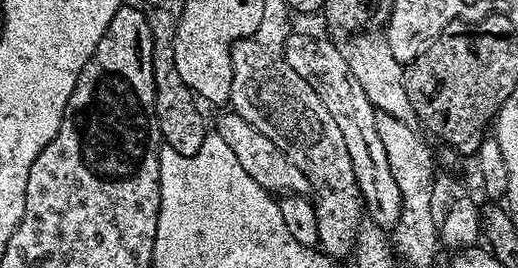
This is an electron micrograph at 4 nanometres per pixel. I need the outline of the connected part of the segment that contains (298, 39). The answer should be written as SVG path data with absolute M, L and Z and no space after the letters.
M294 33L285 42L284 58L288 65L292 65L292 69L296 69L296 73L300 73L300 77L304 77L304 81L308 81L308 85L312 85L316 89L316 93L324 101L328 113L332 113L332 121L336 121L336 125L340 125L340 133L344 133L344 145L348 145L348 153L352 157L358 186L362 188L362 198L368 204L369 210L371 207L378 219L401 220L402 190L388 165L388 153L384 149L384 141L380 141L380 133L376 129L376 117L379 112L368 101L360 81L356 81L356 77L352 77L352 69L348 69L348 61L342 53L341 46L337 42L329 43L326 39L313 39L310 35Z

